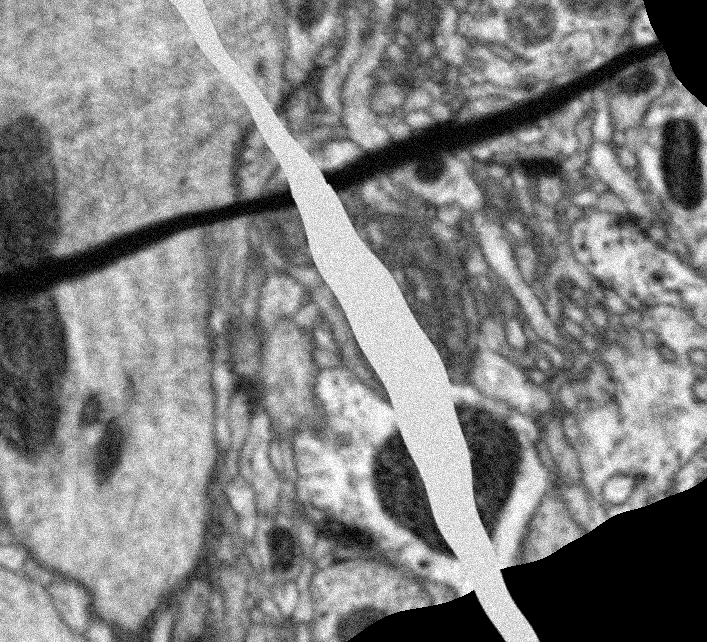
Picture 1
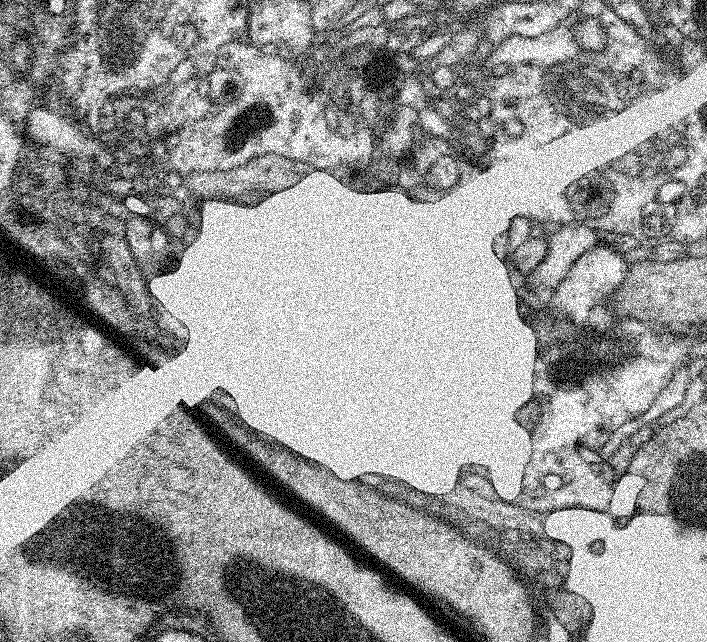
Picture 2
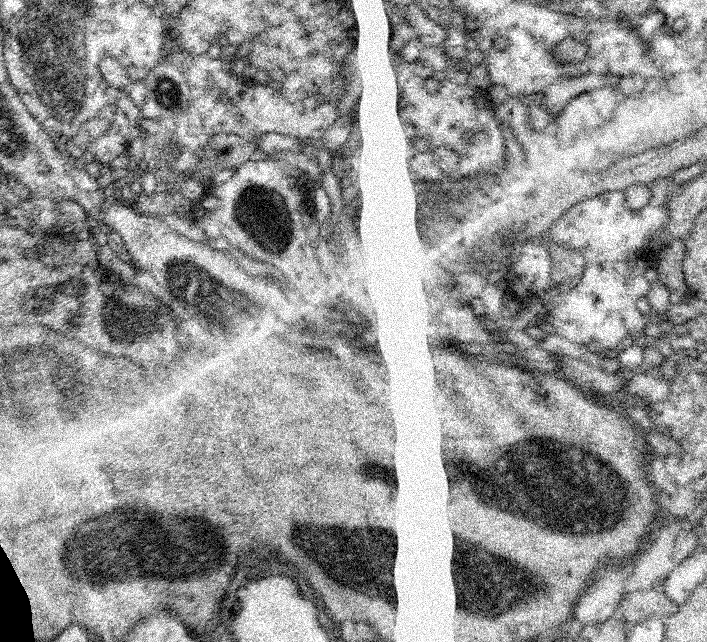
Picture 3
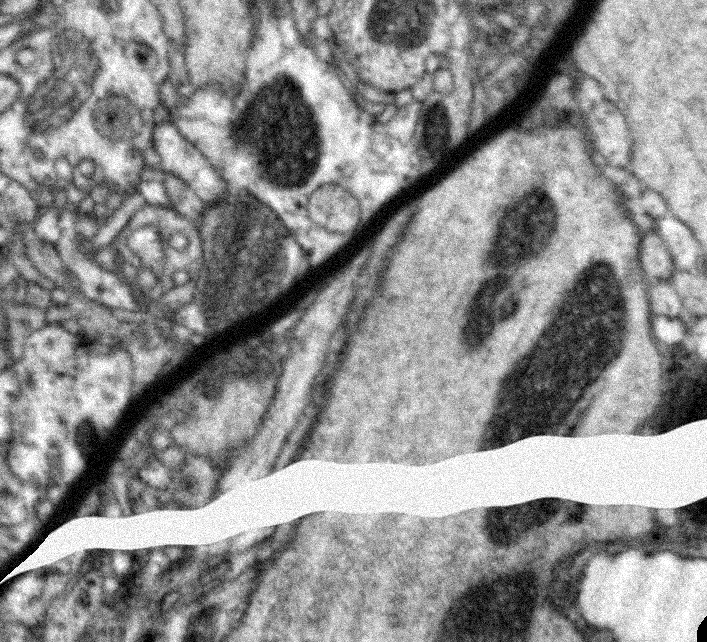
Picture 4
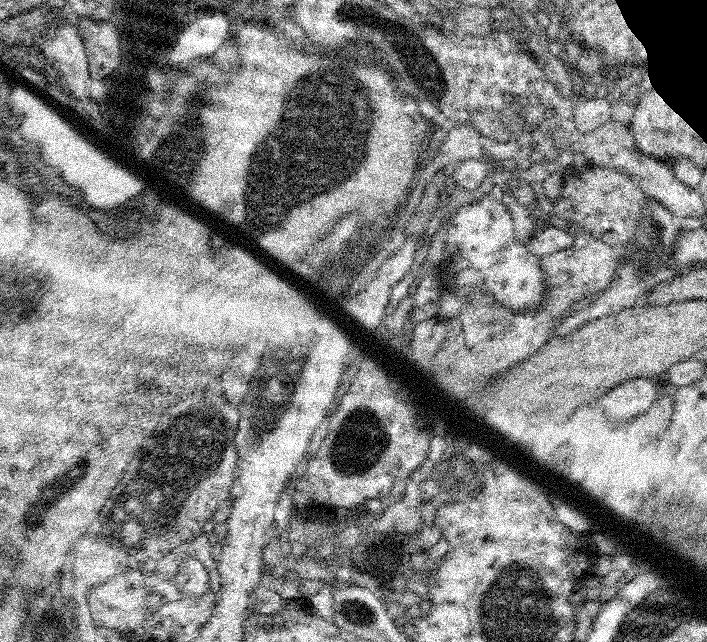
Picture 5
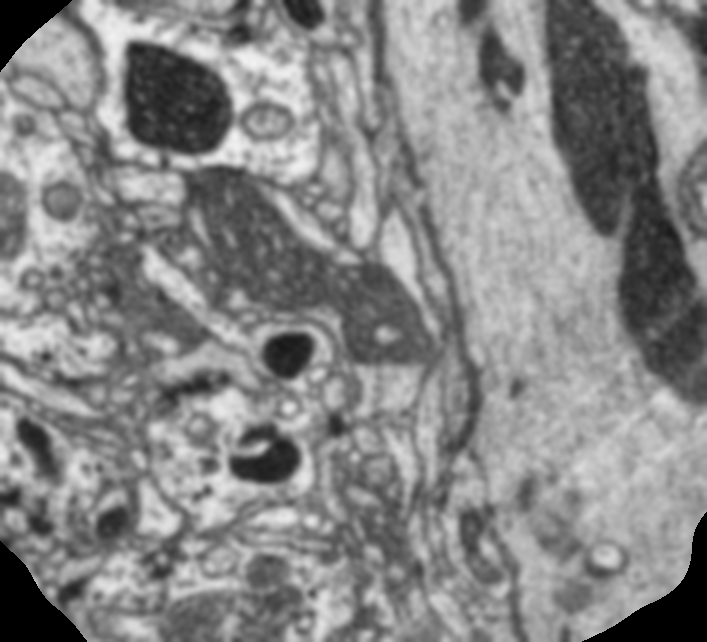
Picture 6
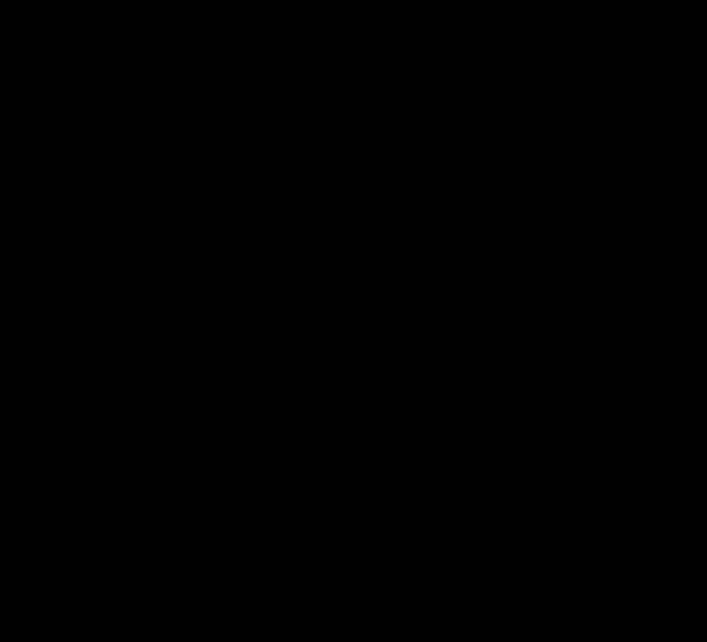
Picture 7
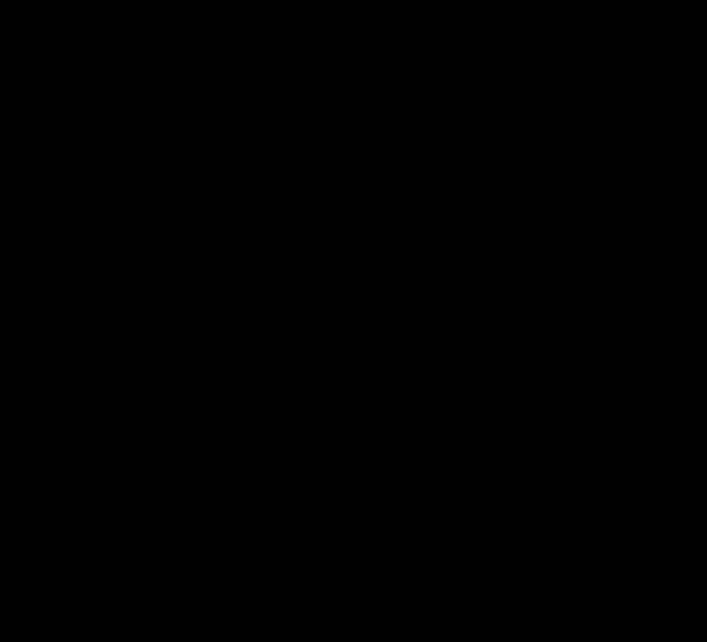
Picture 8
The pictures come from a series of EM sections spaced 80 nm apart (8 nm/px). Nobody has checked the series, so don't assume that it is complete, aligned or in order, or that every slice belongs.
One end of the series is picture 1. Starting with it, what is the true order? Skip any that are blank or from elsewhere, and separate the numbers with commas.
1, 6, 4, 2, 3, 5

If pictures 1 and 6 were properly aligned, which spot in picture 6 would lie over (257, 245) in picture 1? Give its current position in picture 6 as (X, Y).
(404, 277)

